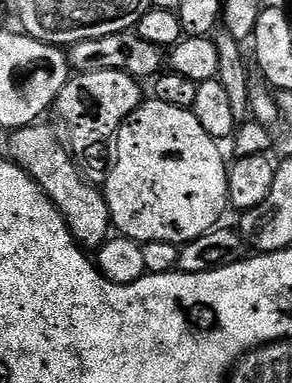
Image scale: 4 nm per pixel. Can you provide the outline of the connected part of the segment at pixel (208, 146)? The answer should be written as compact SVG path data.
M155 97L141 102L138 109L134 109L134 113L130 113L130 117L126 117L126 121L120 126L116 132L114 140L114 153L116 149L116 160L112 163L112 172L107 172L106 178L102 183L104 199L108 203L108 212L112 218L112 227L115 228L123 238L134 239L137 243L143 245L153 243L154 241L166 241L167 243L175 243L183 245L194 241L198 237L202 237L207 231L213 230L221 222L220 219L224 215L224 211L229 210L228 206L228 168L229 164L224 163L224 155L220 152L221 144L217 140L210 137L210 133L206 133L206 129L202 129L202 125L198 125L198 117L194 117L192 111L186 109L178 109L178 105L166 105L166 101L158 101Z

